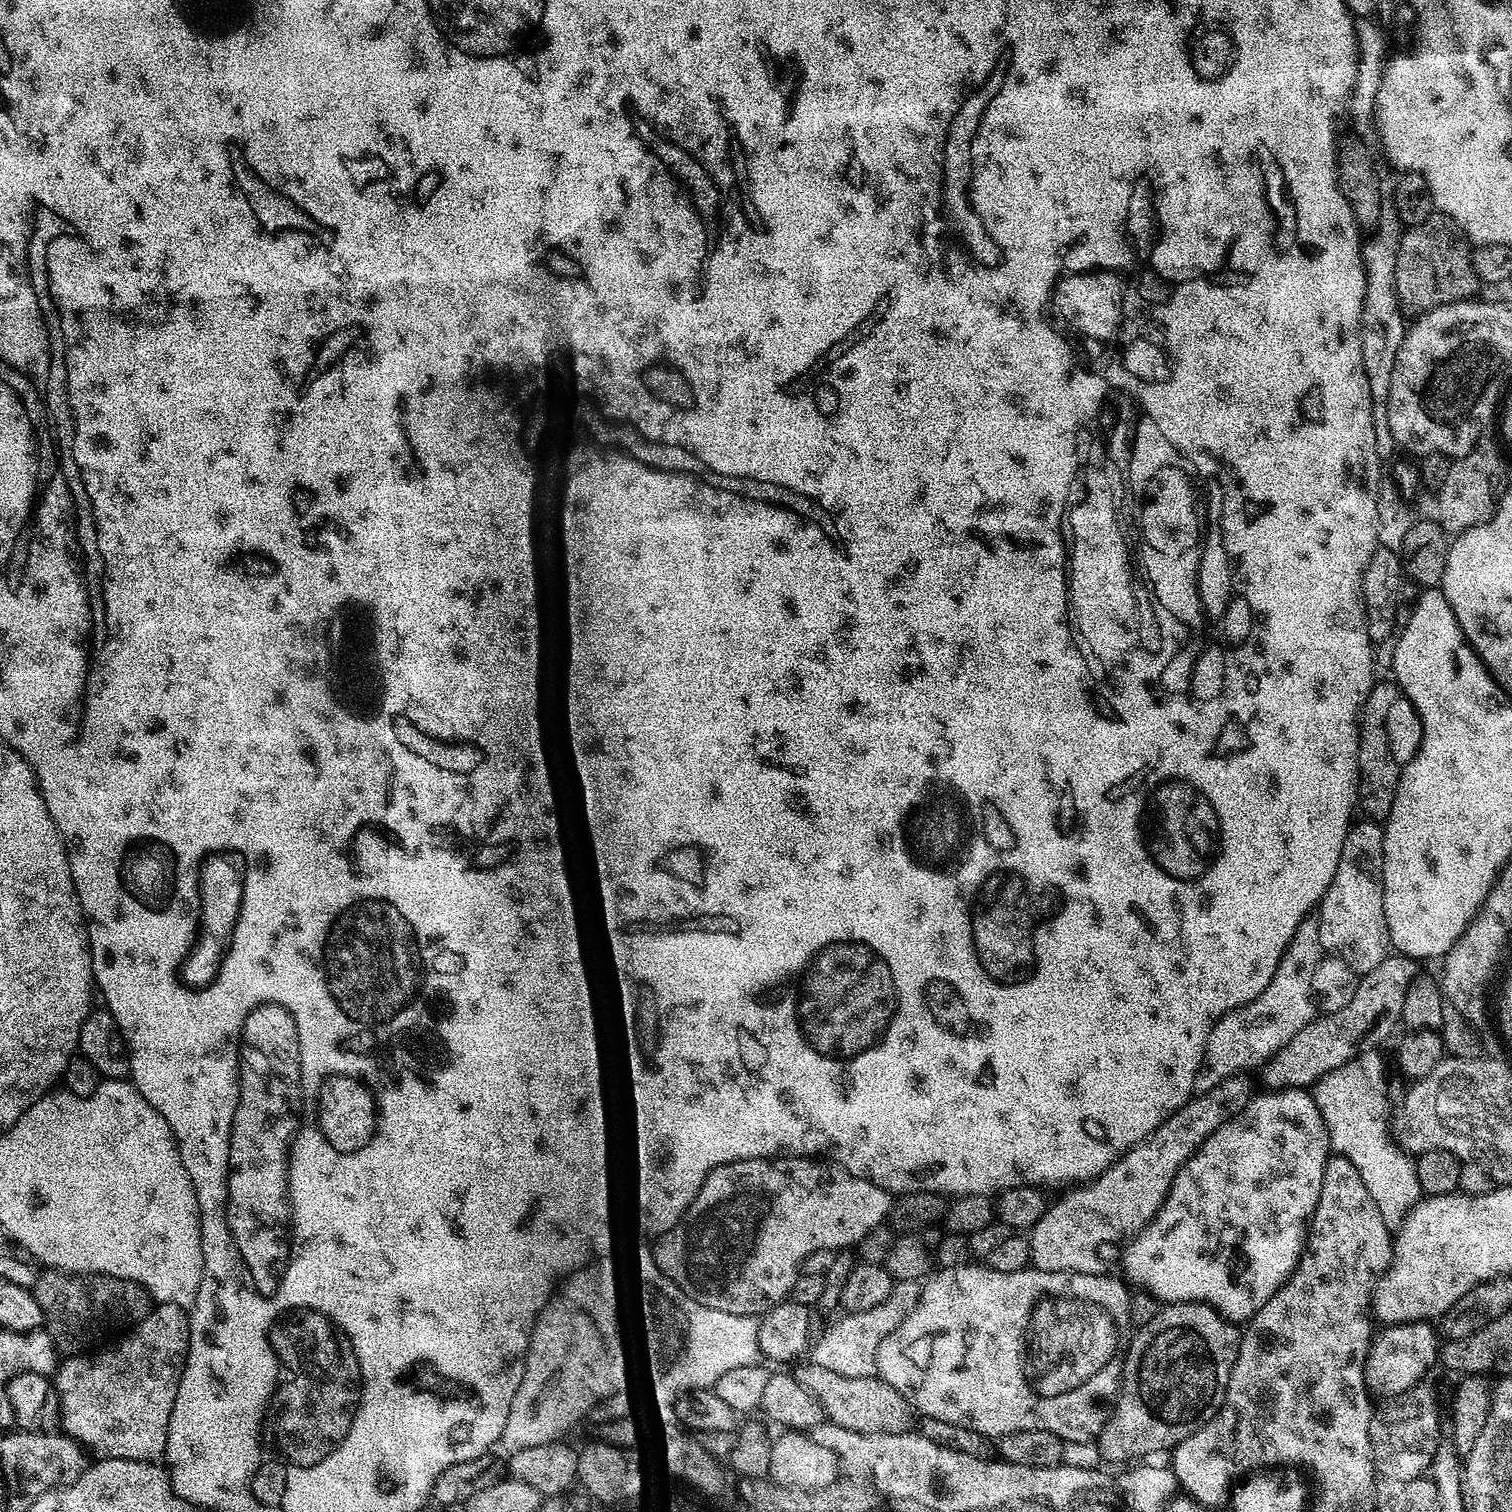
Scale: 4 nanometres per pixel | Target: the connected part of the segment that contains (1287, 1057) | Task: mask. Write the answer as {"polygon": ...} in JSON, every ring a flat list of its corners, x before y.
{"polygon":[[1399,954,1388,955,1381,964,1374,966,1374,970,1363,973,1358,990,1347,1006,1342,1006,1342,1010,1317,1015,1263,1065,1262,1073,1267,1087,1272,1090,1307,1089,1327,1072,1338,1070,1351,1060,1363,1057,1367,1048,1382,1043,1391,1034,1392,1027,1401,1023,1406,990,1417,974,1417,961]]}

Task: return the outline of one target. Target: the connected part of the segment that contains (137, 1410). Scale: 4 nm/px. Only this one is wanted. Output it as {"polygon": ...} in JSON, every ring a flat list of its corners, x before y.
{"polygon":[[157,1303,151,1314,135,1325,134,1330,121,1335,121,1340,113,1348,105,1352,72,1354,80,1356,70,1357,65,1364,63,1361,54,1373,54,1392,60,1395,58,1413,64,1427,61,1428,63,1435,71,1437,91,1455,93,1452,93,1457,102,1460,159,1461,164,1454,170,1414,174,1410,178,1382,188,1357,188,1317,185,1309]]}

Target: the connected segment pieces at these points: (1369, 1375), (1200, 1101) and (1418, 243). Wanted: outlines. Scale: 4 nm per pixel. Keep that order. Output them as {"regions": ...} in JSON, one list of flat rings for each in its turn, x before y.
{"regions":[[[1431,1323,1393,1324,1377,1335,1368,1349,1368,1361,1364,1363,1364,1380,1373,1397,1391,1398,1419,1385,1424,1375,1438,1360,1438,1332]],[[1241,1074,1226,1078,1218,1086,1205,1092,1196,1092,1192,1099,1187,1100,1177,1112,1170,1114,1162,1126,1152,1131,1141,1144,1135,1144,1118,1163,1105,1170,1098,1179,1091,1181,1079,1190,1074,1190,1070,1196,1064,1196,1057,1204,1049,1203,1044,1210,1043,1218,1030,1230,1032,1241,1032,1264,1044,1272,1095,1272,1099,1273,1100,1256,1096,1251,1103,1244,1112,1244,1115,1240,1123,1241,1140,1231,1144,1225,1156,1216,1178,1170,1202,1146,1202,1142,1218,1126,1234,1119,1254,1095,1251,1075]],[[1433,214,1426,222,1408,228,1396,250,1396,295,1405,305,1417,304,1420,310,1437,308,1454,300,1475,297,1482,285,1474,274,1470,241,1449,216]]]}

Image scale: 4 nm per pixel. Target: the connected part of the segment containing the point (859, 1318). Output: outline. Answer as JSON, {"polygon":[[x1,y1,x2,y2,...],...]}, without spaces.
{"polygon":[[901,1280,893,1283,890,1298,886,1298,882,1306,841,1315,841,1320,833,1319,833,1324,817,1340,815,1337,810,1348,811,1363,818,1368,834,1370,834,1374,842,1374,846,1378,876,1376,878,1346,882,1346,884,1339,916,1309,916,1304,920,1301,920,1289,921,1285,917,1281]]}

